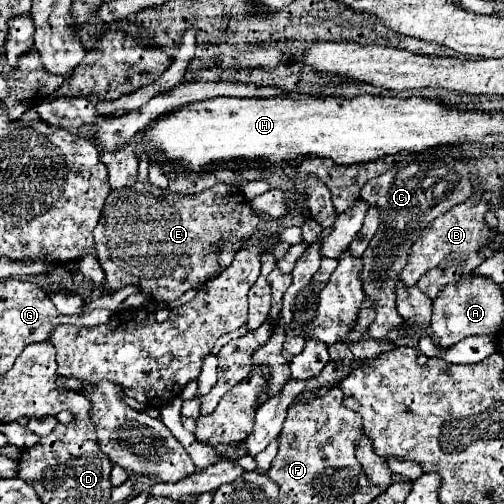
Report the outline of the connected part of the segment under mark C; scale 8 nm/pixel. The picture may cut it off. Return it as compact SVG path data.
M453 148L447 150L429 150L423 154L411 154L399 160L391 170L367 182L361 190L361 198L369 204L379 206L381 226L369 248L363 252L363 290L377 306L377 318L369 326L369 338L385 340L387 332L401 326L403 318L399 318L395 310L395 282L403 266L407 264L407 256L415 238L429 226L433 218L445 214L459 202L465 202L473 194L471 172L461 154Z

